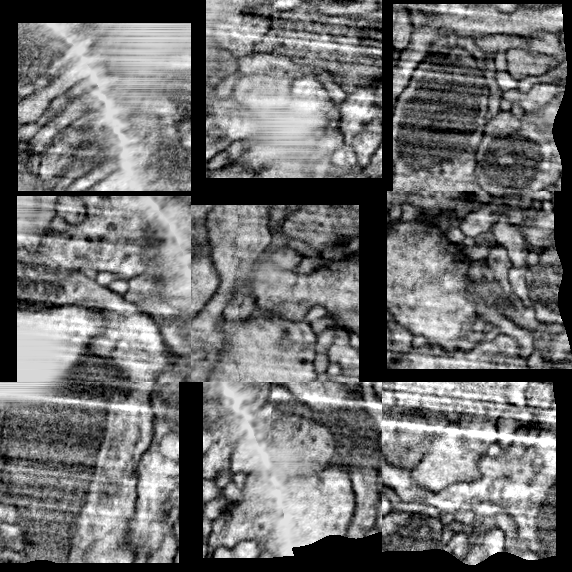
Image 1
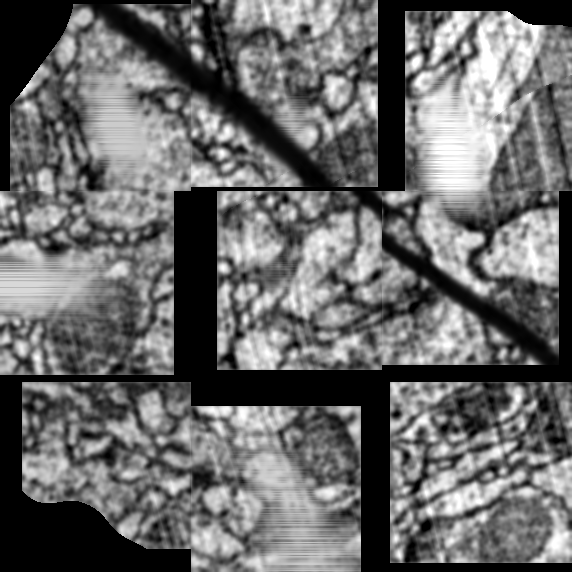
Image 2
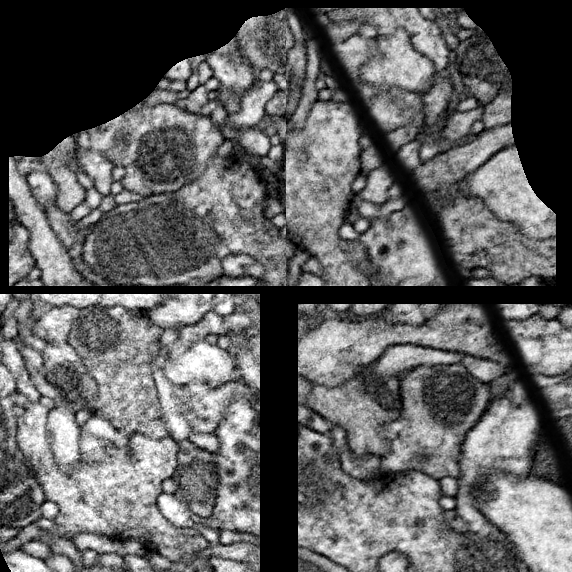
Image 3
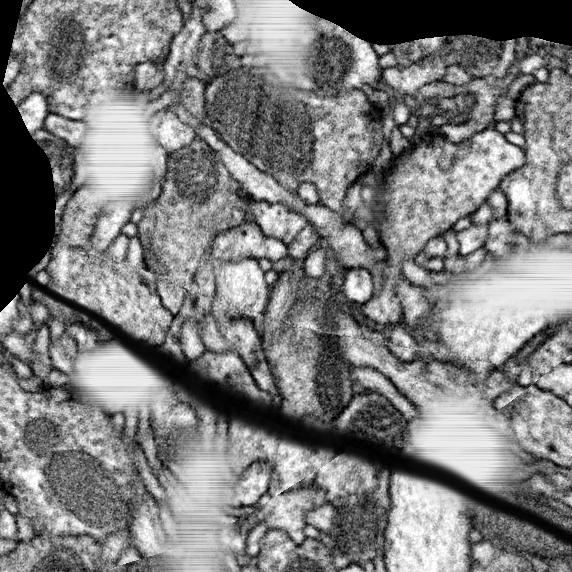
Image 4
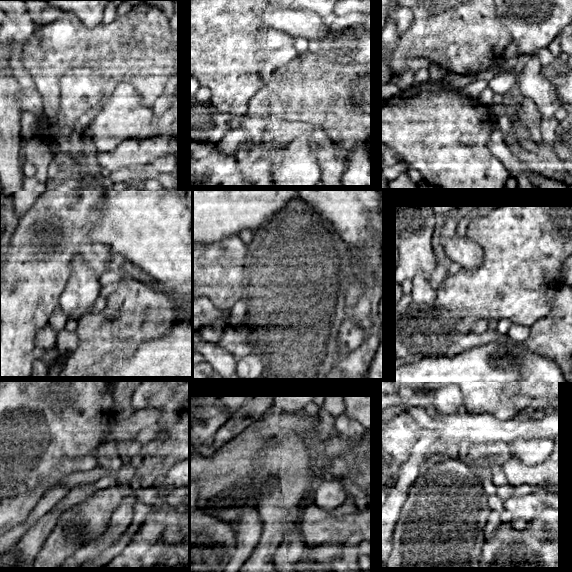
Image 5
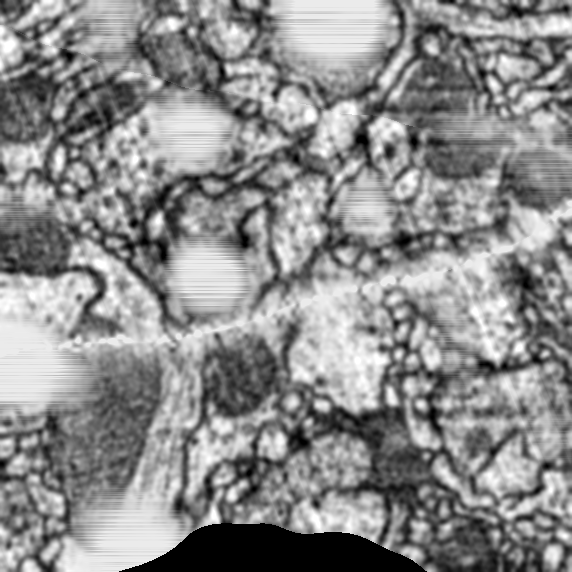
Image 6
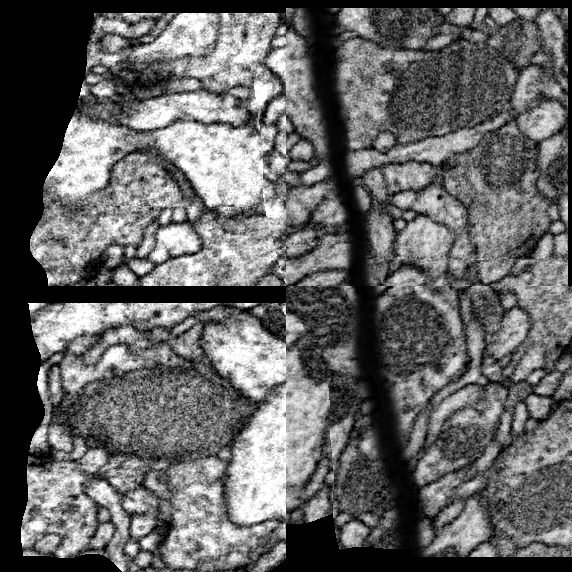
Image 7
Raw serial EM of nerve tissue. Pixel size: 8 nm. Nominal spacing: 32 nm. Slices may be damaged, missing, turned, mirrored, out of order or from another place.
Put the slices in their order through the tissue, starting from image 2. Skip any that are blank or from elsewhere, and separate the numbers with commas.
2, 6, 1, 3, 5, 4, 7

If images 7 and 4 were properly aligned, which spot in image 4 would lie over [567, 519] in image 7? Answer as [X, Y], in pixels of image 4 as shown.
[66, 504]

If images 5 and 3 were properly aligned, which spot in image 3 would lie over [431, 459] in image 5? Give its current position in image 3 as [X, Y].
[93, 279]

